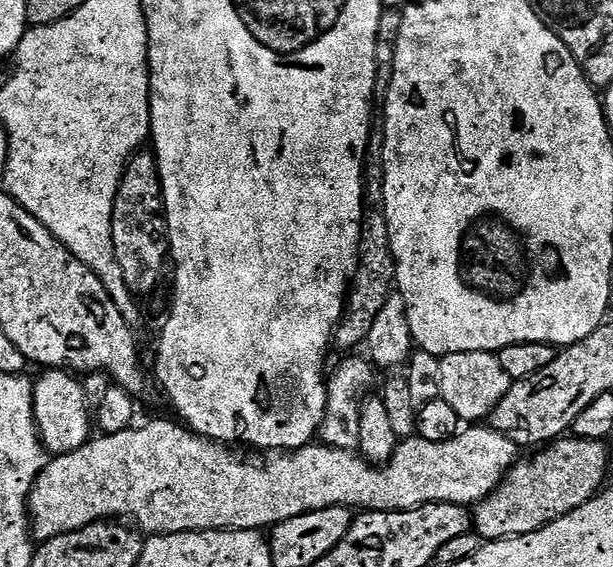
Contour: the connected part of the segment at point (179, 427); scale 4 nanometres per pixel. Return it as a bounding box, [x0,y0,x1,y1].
[29,419,517,541]

